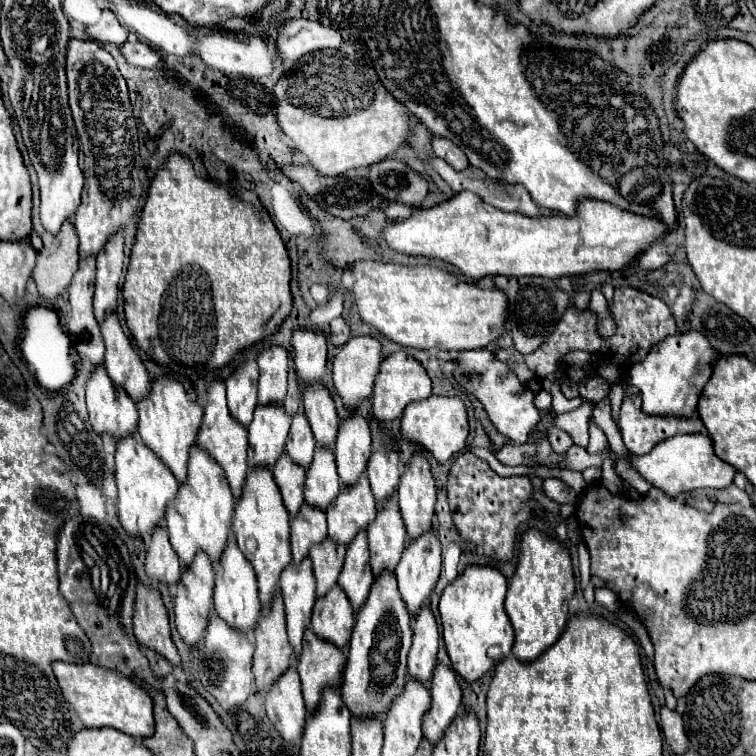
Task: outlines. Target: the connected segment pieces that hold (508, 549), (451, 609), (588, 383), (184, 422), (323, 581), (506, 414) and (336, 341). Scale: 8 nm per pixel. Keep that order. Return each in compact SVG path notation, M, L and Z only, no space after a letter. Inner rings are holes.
M472 452L458 454L450 468L448 500L458 532L472 544L480 544L488 558L510 560L516 532L524 530L532 522L532 514L528 512L530 492L526 490L526 480L528 476L498 476L484 460L476 458Z
M468 566L450 582L440 598L440 616L444 628L444 642L450 654L452 670L468 682L476 682L490 674L492 666L510 656L514 644L514 628L504 610L506 578L492 566Z
M588 378L588 380L584 380L580 384L580 396L582 398L588 398L592 402L598 402L598 400L602 400L602 398L608 396L608 388L606 388L604 382L594 380L594 378Z
M160 376L150 382L150 392L144 400L138 404L138 434L146 442L150 450L154 450L162 462L172 470L178 484L186 480L186 466L188 466L188 454L190 446L196 444L198 426L202 420L202 408L198 402L188 398L186 388L182 382L174 376Z
M330 536L328 540L324 540L324 544L316 544L316 548L312 548L310 558L314 564L318 596L324 596L336 584L344 564L344 552L346 548L342 544L336 544Z
M470 350L460 352L458 368L454 372L454 378L462 388L466 388L470 394L474 394L488 412L488 418L492 424L508 436L512 442L526 444L530 434L534 434L542 422L540 410L534 406L534 392L528 388L526 382L522 382L514 370L510 370L504 362L500 362L490 350Z
M338 316L330 324L330 338L334 346L342 346L350 340L350 324L346 322L344 316Z

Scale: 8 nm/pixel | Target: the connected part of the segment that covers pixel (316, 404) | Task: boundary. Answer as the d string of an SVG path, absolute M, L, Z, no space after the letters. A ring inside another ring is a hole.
M316 382L306 384L302 396L304 396L304 412L316 436L316 444L334 446L338 434L338 414L332 394L322 382Z

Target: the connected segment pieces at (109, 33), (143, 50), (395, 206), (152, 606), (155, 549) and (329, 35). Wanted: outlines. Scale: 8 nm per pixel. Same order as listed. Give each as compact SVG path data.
M102 10L100 20L96 24L88 26L88 34L92 36L92 40L96 40L100 44L110 42L116 46L122 46L130 36L130 32L118 22L114 12L110 12L110 10Z
M128 40L122 46L122 54L126 56L126 60L132 66L140 66L140 68L158 68L162 64L162 56L158 50L150 48L148 44L140 42L140 40Z
M390 202L384 213L391 220L405 220L412 214L412 208L399 202Z
M136 586L134 600L134 634L146 648L154 648L170 664L180 666L180 656L170 638L168 612L162 604L162 596L156 586Z
M160 522L160 528L156 528L156 532L150 536L146 550L146 572L152 584L158 584L162 580L170 588L174 588L180 580L180 560L176 560L176 554L172 552L164 522Z
M300 18L284 24L278 36L278 50L286 64L294 64L300 56L324 48L340 48L342 36L330 26L322 26L318 20Z

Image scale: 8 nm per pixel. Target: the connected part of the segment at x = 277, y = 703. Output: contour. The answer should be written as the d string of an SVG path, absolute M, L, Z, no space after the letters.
M296 668L280 674L276 684L266 692L266 714L284 740L292 742L302 736L306 706L300 690L300 678Z

